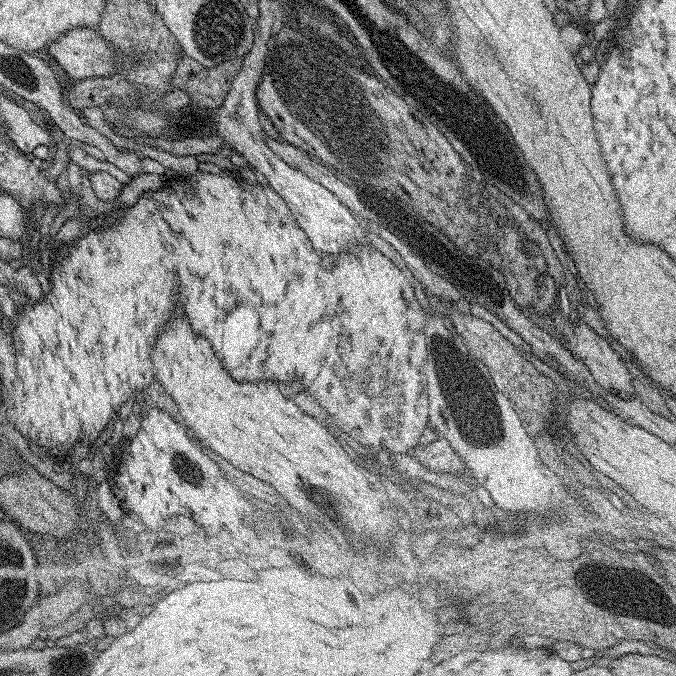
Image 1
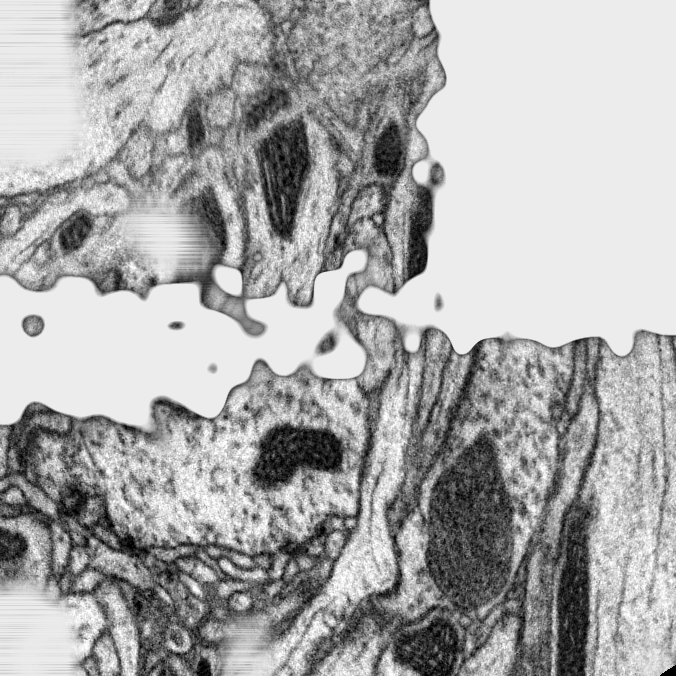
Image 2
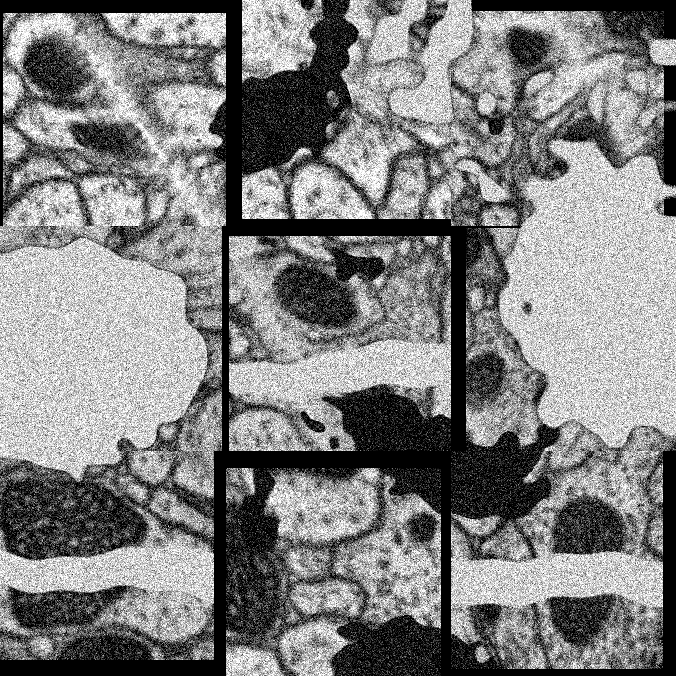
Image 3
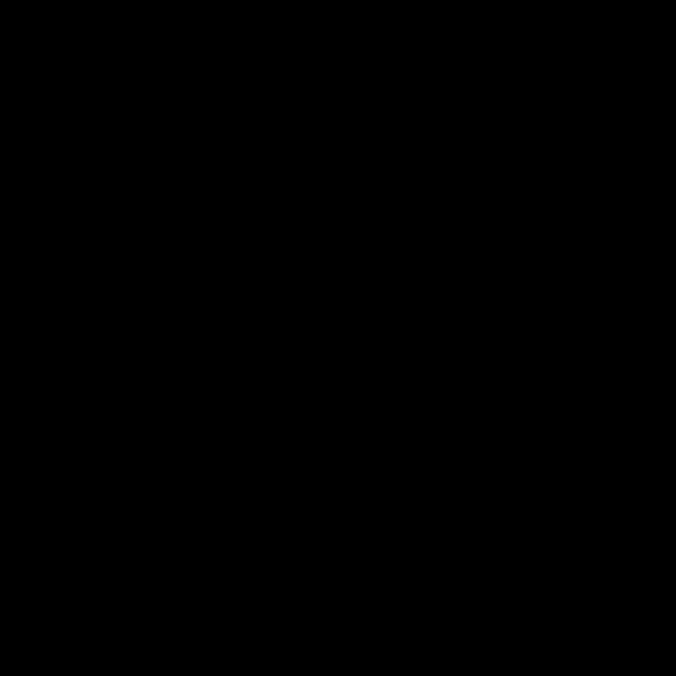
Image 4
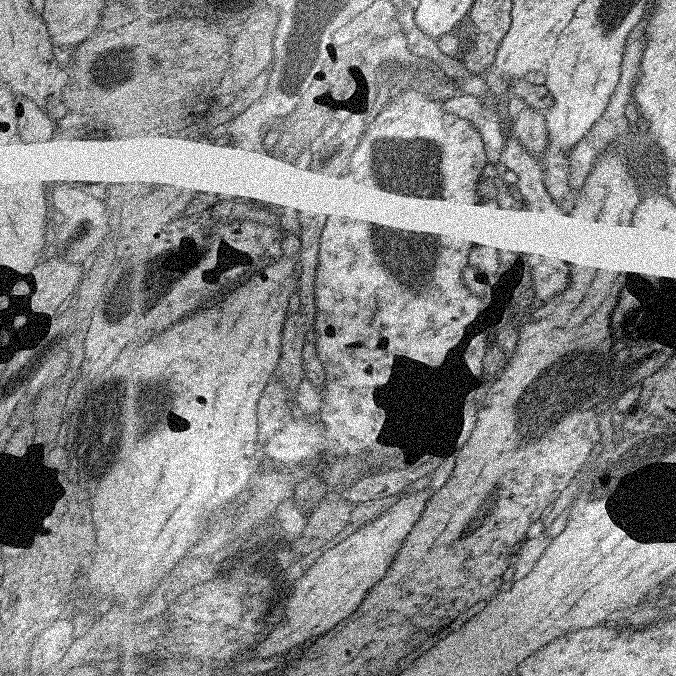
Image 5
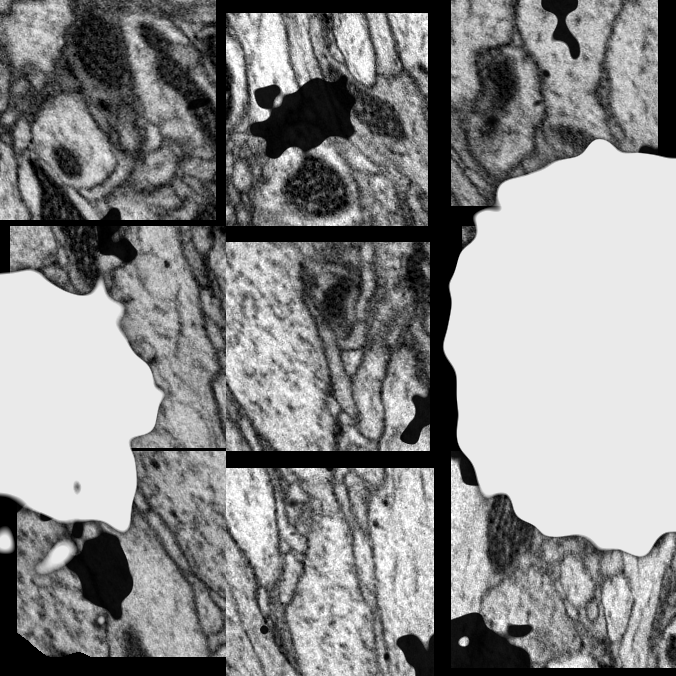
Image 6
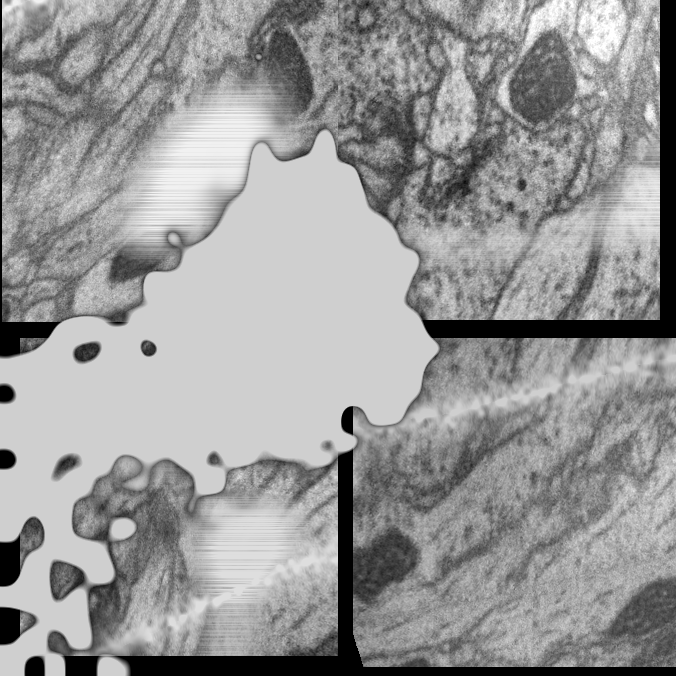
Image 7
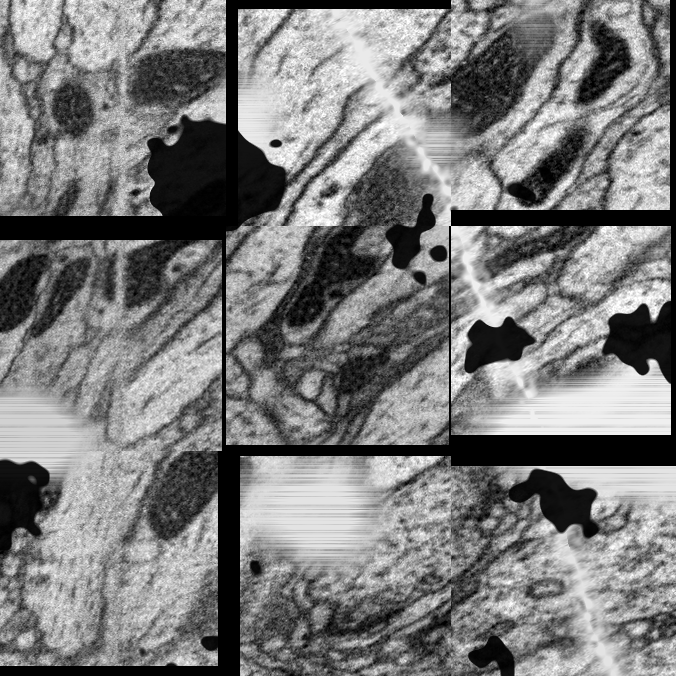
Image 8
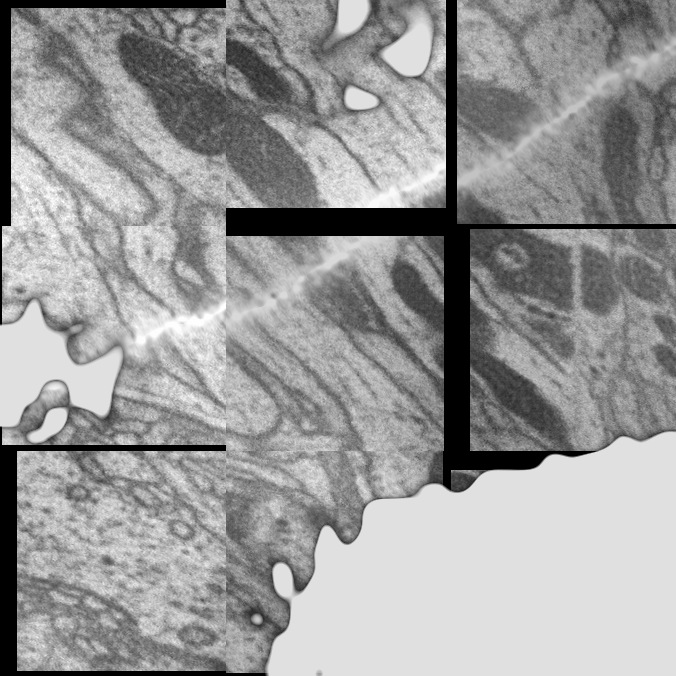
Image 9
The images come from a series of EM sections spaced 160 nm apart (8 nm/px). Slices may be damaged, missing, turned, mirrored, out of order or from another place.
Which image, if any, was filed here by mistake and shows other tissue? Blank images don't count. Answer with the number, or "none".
3

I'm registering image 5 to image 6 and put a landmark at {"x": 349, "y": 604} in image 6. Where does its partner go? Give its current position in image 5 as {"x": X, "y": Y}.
{"x": 217, "y": 594}

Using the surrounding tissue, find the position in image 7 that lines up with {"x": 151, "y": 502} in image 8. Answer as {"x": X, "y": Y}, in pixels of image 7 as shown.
{"x": 571, "y": 542}

